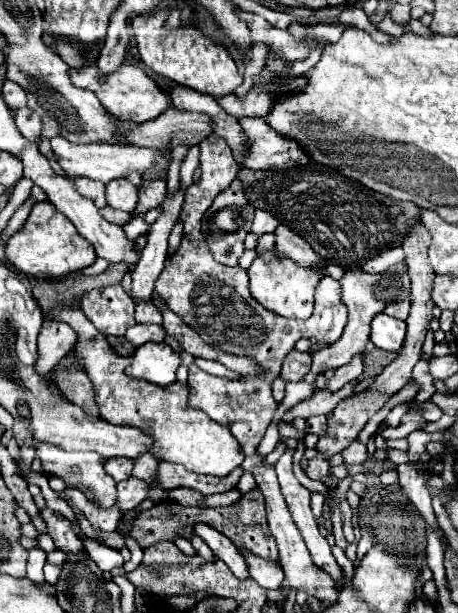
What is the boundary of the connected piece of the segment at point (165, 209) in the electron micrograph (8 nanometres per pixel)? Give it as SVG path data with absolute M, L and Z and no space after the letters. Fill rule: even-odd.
M181 185L175 193L167 193L165 203L161 203L161 207L159 207L161 215L149 227L147 245L141 251L141 261L131 271L135 303L149 301L149 297L153 293L153 285L155 285L159 273L163 271L163 263L167 259L167 237L179 219L183 195L185 195L185 191Z

